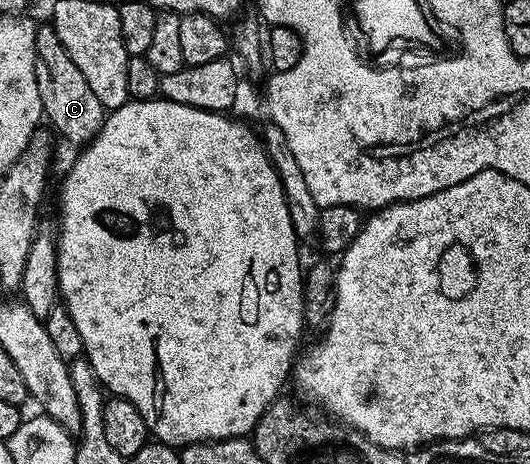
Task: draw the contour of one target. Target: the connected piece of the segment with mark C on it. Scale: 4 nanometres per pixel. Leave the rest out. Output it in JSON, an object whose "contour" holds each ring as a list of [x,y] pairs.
{"contour":[[[50,23],[39,24],[35,33],[35,51],[40,70],[37,70],[38,95],[41,96],[44,117],[54,129],[75,147],[82,147],[96,137],[106,116],[90,83],[66,53],[57,32]]]}

